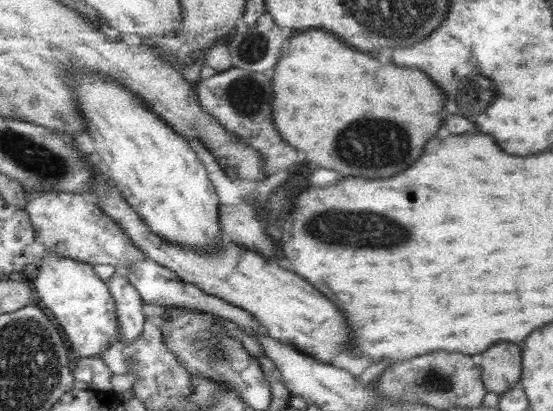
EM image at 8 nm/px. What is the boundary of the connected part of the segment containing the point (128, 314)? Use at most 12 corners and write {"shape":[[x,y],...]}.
{"shape":[[116,270],[107,281],[120,340],[137,340],[147,322],[140,292]]}

